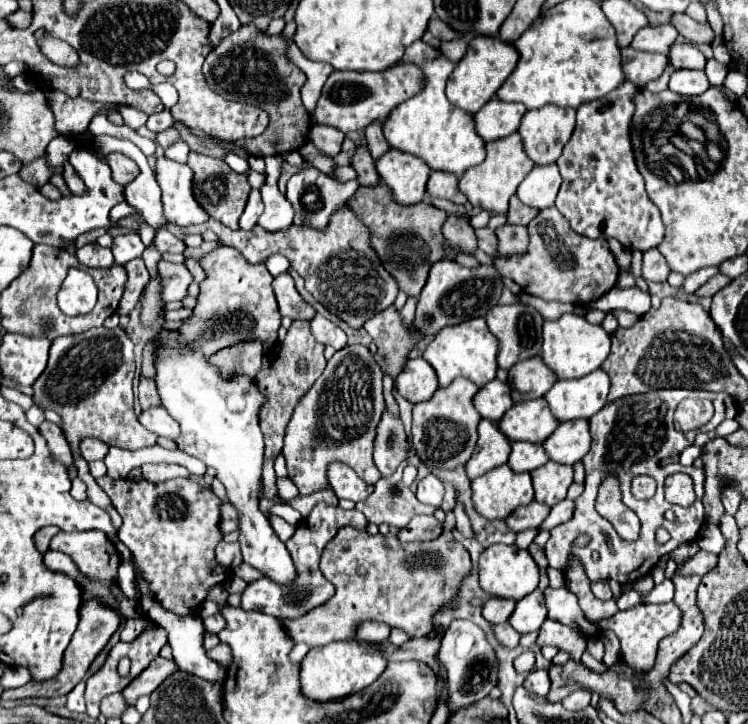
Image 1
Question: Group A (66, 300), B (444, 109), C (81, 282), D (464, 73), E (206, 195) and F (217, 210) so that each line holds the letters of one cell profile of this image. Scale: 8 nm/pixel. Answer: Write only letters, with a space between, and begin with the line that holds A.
A C
B
D
E F

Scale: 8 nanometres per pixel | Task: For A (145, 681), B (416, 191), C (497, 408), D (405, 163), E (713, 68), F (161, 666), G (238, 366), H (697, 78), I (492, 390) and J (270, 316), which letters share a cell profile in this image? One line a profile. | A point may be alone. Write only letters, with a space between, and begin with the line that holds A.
A F
B D
C I
E
G
H
J

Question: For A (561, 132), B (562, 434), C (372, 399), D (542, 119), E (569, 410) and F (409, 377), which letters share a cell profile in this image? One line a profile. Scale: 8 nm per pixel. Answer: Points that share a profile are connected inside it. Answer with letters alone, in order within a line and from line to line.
A D
B
C
E
F

